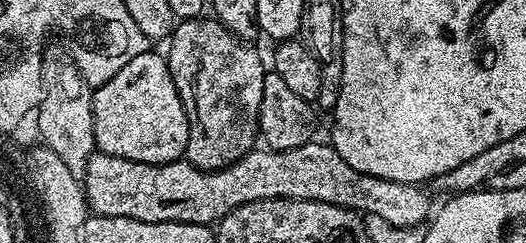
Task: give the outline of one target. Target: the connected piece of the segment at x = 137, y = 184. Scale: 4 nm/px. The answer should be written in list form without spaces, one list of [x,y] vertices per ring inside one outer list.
[[[311,141],[287,151],[255,149],[222,171],[202,171],[186,162],[185,158],[177,159],[171,163],[141,163],[140,161],[128,161],[124,157],[95,153],[91,155],[84,172],[86,205],[94,215],[132,217],[136,221],[148,221],[149,223],[214,225],[232,209],[245,203],[264,201],[265,199],[320,201],[328,205],[346,207],[349,211],[361,213],[363,216],[384,217],[384,221],[401,227],[421,227],[431,218],[430,199],[422,192],[423,188],[419,184],[397,183],[380,177],[372,177],[368,173],[360,173],[360,169],[352,169],[352,165],[348,165],[348,161],[344,161],[344,157],[340,157],[340,153],[336,153],[336,149],[329,142],[318,142]]]

